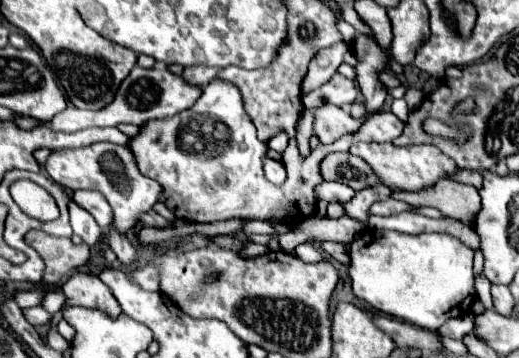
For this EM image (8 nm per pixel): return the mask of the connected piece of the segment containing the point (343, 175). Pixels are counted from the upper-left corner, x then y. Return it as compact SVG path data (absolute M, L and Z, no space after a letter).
M329 153L321 161L319 169L325 181L339 181L355 191L361 191L369 185L379 185L377 175L371 173L369 165L365 165L361 157L353 157L351 153Z

